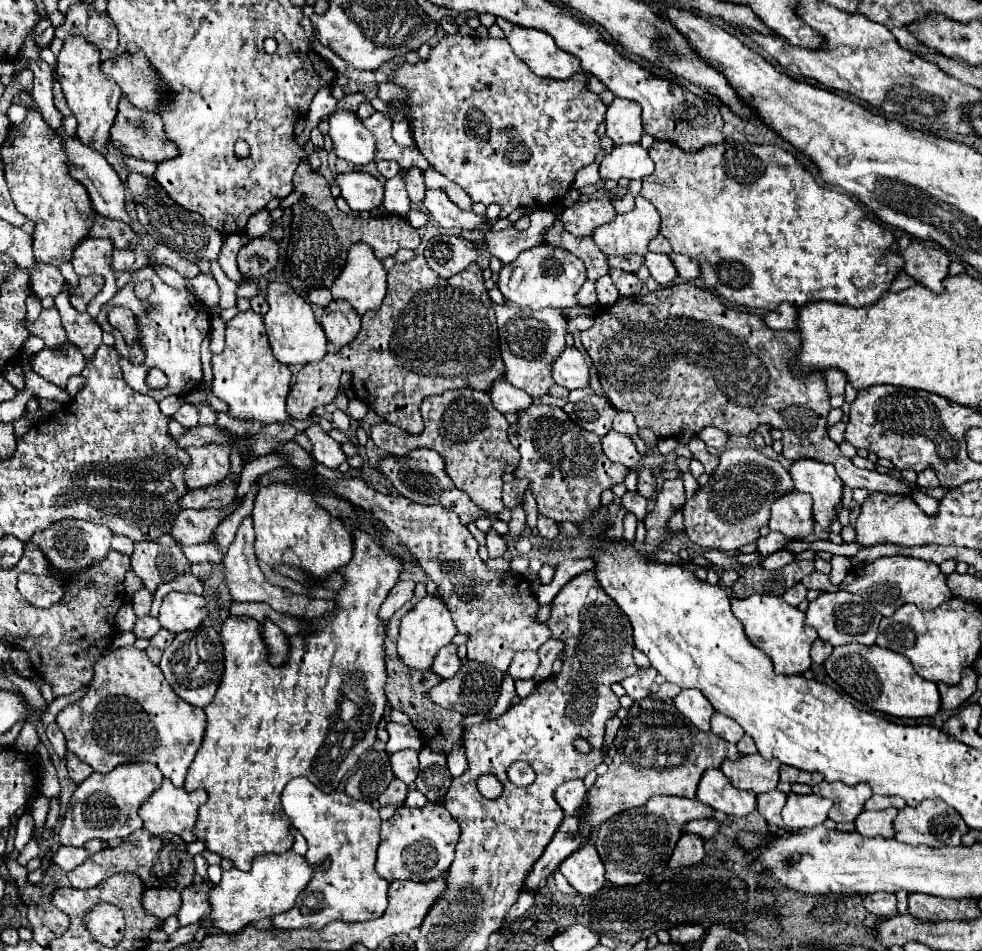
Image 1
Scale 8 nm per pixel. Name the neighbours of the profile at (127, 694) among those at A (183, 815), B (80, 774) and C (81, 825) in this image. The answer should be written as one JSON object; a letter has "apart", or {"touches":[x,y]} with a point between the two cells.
{"A":{"touches":[172,783]},"B":{"touches":[81,761]},"C":{"touches":[133,762]}}

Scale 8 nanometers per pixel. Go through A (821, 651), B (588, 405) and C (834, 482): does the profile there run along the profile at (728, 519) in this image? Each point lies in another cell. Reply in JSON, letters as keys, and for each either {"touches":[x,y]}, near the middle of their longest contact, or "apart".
{"A":"apart","B":"apart","C":{"touches":[791,478]}}

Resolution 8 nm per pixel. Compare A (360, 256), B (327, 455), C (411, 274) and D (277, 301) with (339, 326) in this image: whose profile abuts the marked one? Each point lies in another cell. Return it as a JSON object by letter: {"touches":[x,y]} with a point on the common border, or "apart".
{"A":{"touches":[349,305]},"B":"apart","C":{"touches":[354,337]},"D":{"touches":[323,331]}}

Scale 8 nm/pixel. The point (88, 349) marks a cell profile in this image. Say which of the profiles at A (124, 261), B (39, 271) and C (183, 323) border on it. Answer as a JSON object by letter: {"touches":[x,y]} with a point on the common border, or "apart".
{"A":"apart","B":{"touches":[61,291]},"C":{"touches":[98,324]}}

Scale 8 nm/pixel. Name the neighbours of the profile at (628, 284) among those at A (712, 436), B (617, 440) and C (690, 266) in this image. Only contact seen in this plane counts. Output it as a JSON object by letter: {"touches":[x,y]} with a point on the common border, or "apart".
{"A":"apart","B":"apart","C":"apart"}

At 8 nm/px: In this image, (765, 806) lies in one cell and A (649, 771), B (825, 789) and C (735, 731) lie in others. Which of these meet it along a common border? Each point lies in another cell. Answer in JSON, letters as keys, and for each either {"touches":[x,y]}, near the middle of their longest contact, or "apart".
{"A":"apart","B":"apart","C":"apart"}

